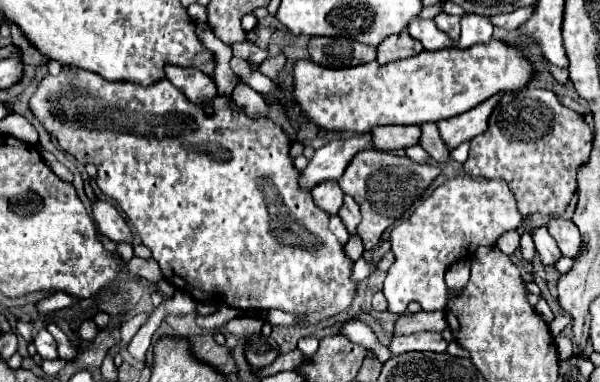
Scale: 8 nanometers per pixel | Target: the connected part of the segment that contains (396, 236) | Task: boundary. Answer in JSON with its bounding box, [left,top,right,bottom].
[382,176,522,314]

